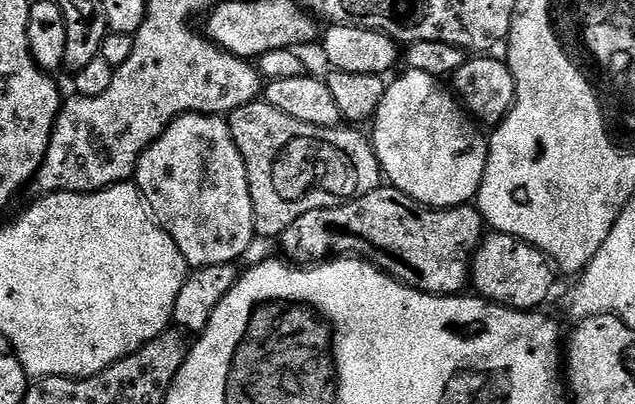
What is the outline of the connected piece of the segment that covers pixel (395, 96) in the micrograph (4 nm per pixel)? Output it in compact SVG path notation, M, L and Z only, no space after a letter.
M404 70L403 76L396 83L392 82L387 88L385 97L381 101L378 113L375 114L373 120L373 133L371 132L372 146L379 159L380 170L384 173L386 180L399 191L404 192L407 196L413 197L418 203L423 203L428 207L458 207L470 204L479 193L479 186L483 180L485 173L485 165L487 164L487 152L489 150L488 140L485 135L478 131L480 128L469 118L466 110L457 102L456 96L450 90L443 88L444 84L433 78L429 73L417 73L416 71Z

